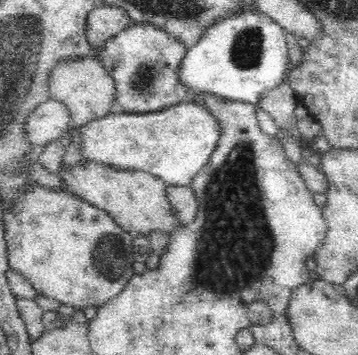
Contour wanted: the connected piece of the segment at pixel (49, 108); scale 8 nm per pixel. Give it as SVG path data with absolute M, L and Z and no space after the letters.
M54 99L43 101L27 117L25 138L33 145L46 146L51 141L63 137L71 120L71 113L61 101Z

